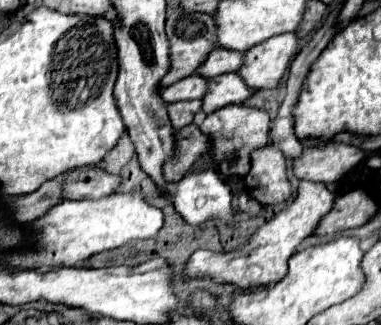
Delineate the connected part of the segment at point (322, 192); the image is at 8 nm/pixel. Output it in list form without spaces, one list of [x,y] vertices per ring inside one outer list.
[[[299,180],[297,196],[291,204],[287,204],[285,210],[281,210],[273,220],[263,224],[253,238],[241,246],[235,252],[209,252],[209,250],[197,250],[189,262],[187,262],[187,274],[189,276],[207,276],[215,282],[229,282],[243,290],[255,290],[263,286],[273,286],[287,274],[287,262],[297,252],[297,246],[313,236],[319,220],[331,212],[333,204],[337,200],[337,192],[329,190],[325,184],[315,184],[307,180]]]

